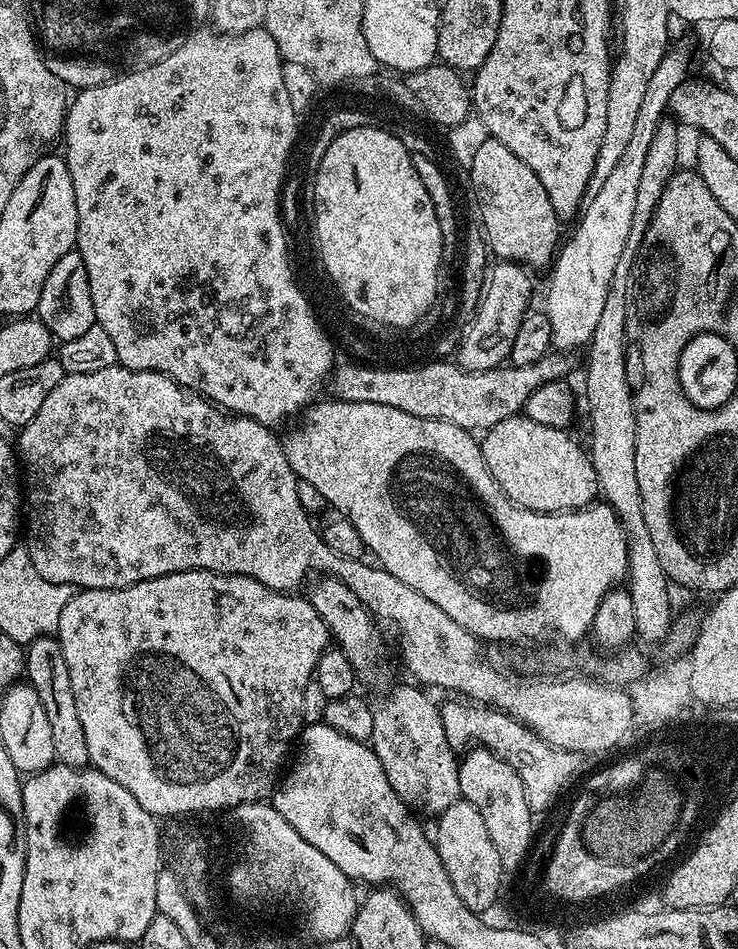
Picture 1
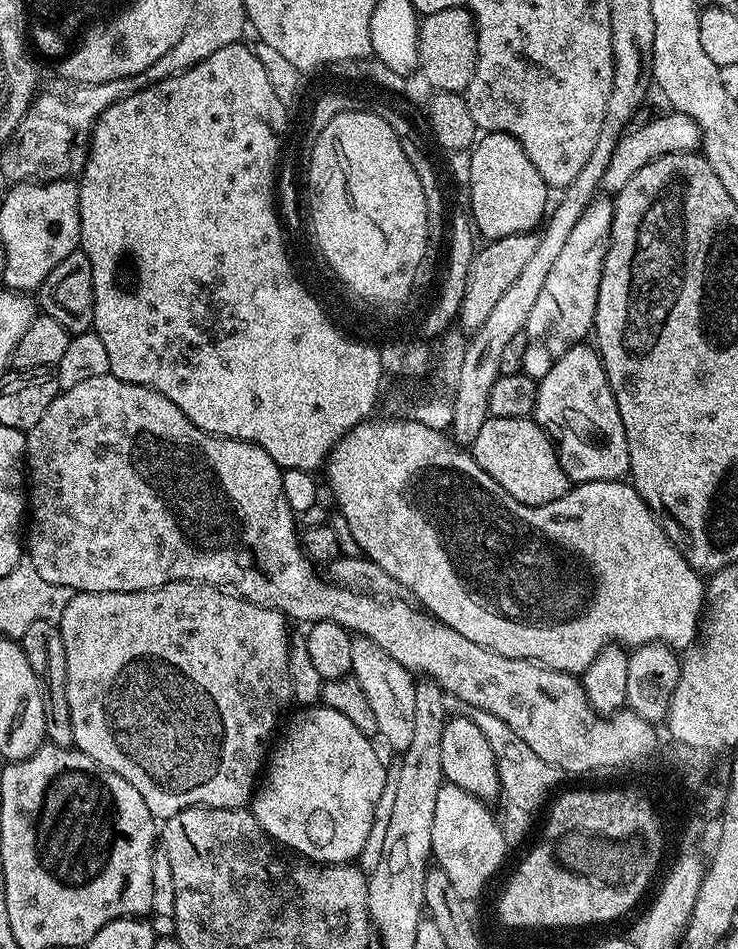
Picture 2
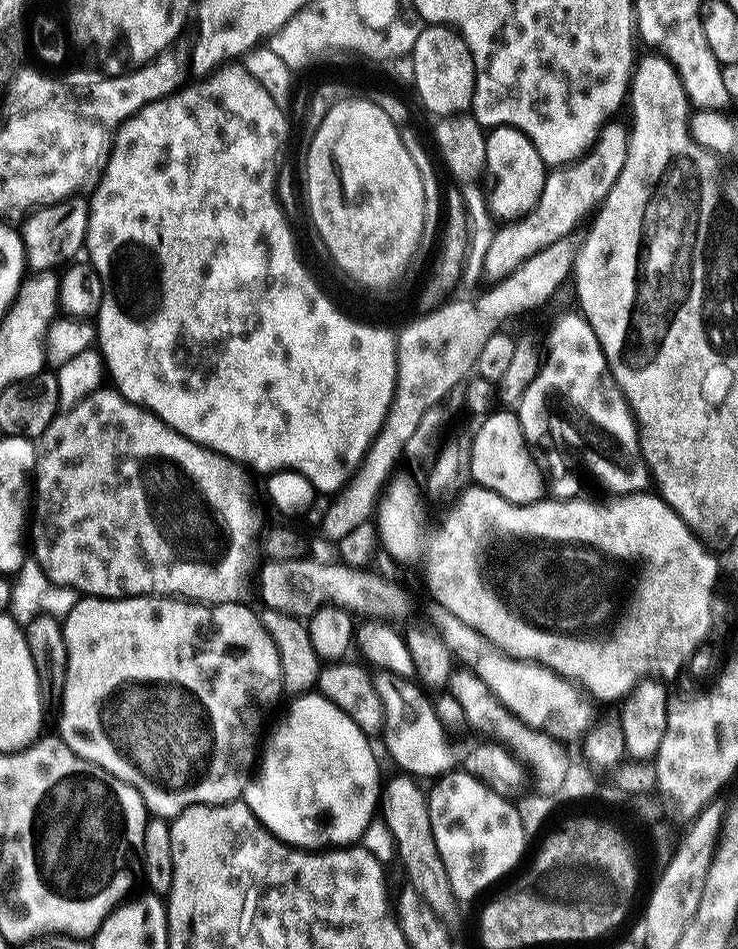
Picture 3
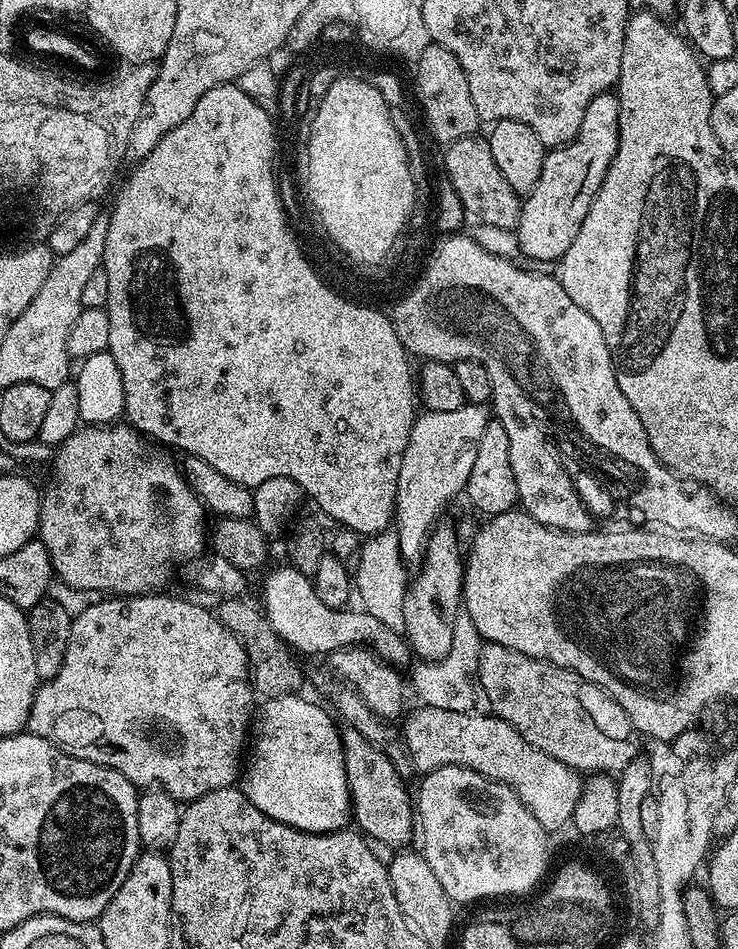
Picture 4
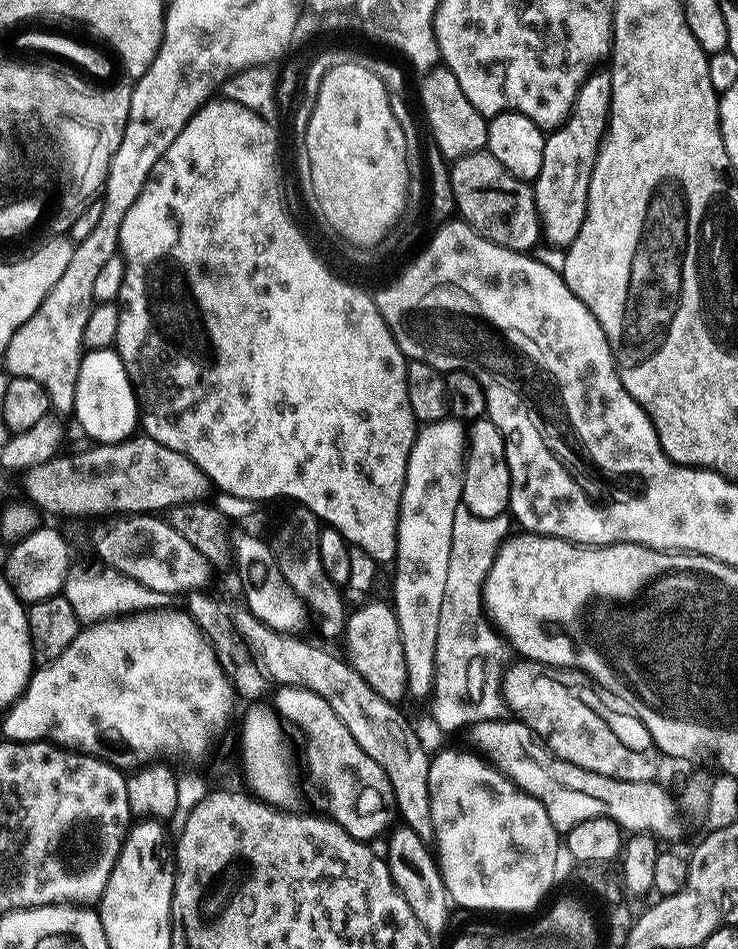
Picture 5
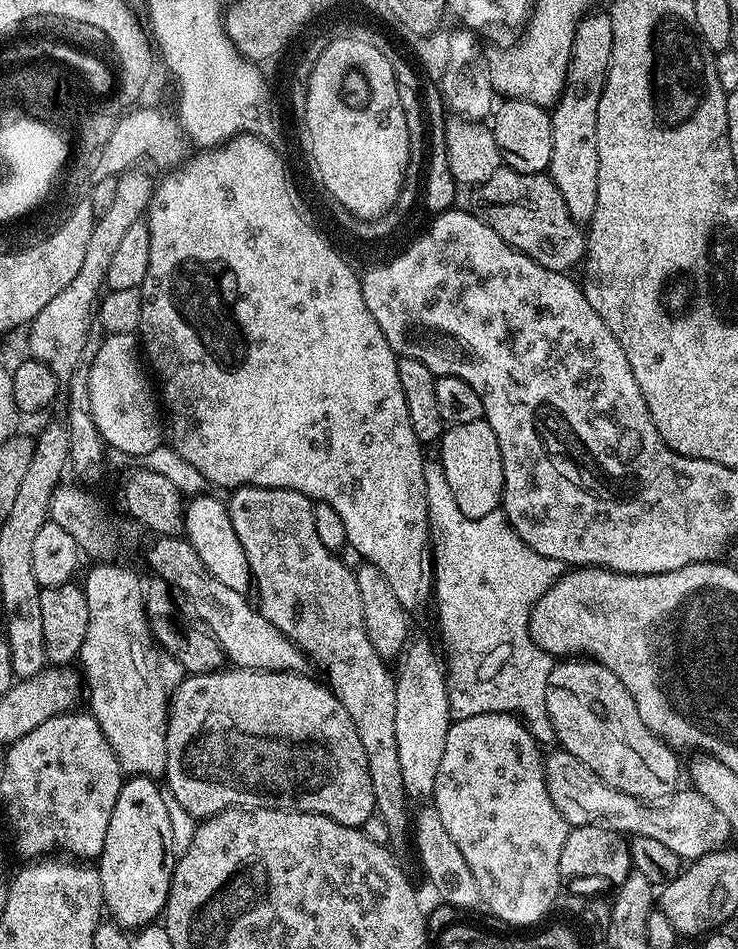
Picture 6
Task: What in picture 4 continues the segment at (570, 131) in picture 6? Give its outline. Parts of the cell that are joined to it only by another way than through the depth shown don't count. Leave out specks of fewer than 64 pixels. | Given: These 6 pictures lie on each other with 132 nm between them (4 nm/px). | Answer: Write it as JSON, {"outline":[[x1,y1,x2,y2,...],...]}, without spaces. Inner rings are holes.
{"outline":[[615,91,603,92,586,106,576,138,561,148,551,149,542,162,542,174,520,205,516,244,532,260,559,261,570,250,618,150,620,98]]}

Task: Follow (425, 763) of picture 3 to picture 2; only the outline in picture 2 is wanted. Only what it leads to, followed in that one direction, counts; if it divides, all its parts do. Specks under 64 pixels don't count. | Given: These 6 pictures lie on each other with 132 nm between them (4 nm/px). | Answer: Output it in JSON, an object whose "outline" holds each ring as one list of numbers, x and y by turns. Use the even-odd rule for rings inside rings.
{"outline":[[356,636,353,639,352,655,354,657,352,677,358,682,358,686,362,686,366,698,370,701,370,706,374,709,374,719,378,722,379,739,384,739,390,747,397,748,397,750,408,748,410,740,414,738,414,690,416,689,416,680,413,673,405,670,398,662,394,662,394,658,390,658,390,654,386,654,386,650,382,650,382,646,378,646,378,642,374,642,365,636]]}

